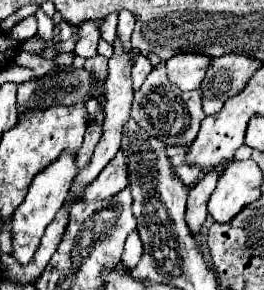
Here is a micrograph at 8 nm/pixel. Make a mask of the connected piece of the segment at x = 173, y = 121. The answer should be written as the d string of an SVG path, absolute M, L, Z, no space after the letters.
M160 64L148 74L142 88L134 94L132 118L142 126L142 130L146 130L150 136L156 136L168 146L190 146L206 114L202 110L202 94L198 90L182 92L180 88L170 84L166 78L166 68L164 64Z

